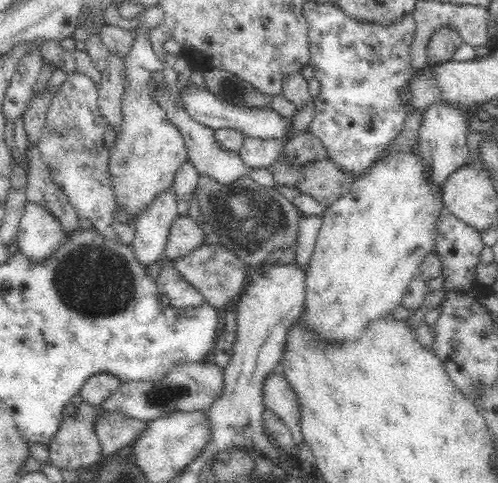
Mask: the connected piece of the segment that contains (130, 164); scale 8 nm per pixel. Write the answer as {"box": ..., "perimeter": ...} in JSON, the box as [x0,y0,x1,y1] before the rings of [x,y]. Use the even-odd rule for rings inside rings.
{"box":[109,33,188,222],"perimeter":[[[133,33],[132,50],[125,58],[125,92],[121,96],[121,126],[115,131],[115,142],[109,148],[109,181],[111,181],[116,222],[134,220],[163,192],[173,187],[179,167],[188,160],[187,147],[179,129],[165,117],[165,109],[156,104],[149,91],[149,80],[163,64],[159,62],[149,34]]]}

